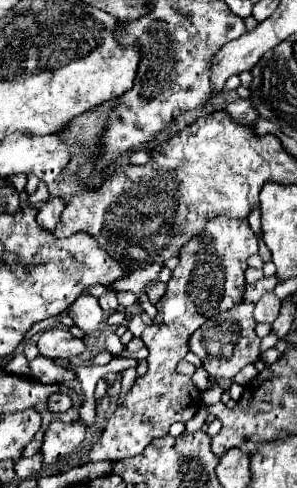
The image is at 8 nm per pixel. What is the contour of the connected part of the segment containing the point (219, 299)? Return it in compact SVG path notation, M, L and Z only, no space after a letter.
M217 216L207 222L207 228L183 244L179 252L179 264L171 272L165 294L155 304L157 316L151 326L145 326L141 340L149 350L147 362L149 370L145 376L137 378L131 390L125 394L123 404L117 406L113 416L107 420L99 442L93 444L89 454L83 458L87 462L99 460L123 460L137 456L153 438L169 434L173 422L187 422L193 418L201 406L201 392L195 388L191 376L175 372L175 366L189 352L189 336L207 322L207 318L233 308L243 300L245 292L245 270L247 258L257 254L259 238L251 230L247 220L231 220L227 216Z

